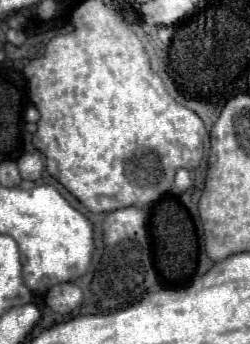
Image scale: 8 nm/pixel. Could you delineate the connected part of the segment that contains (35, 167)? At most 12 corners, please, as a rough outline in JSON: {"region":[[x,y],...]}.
{"region":[[24,154],[18,160],[24,180],[38,180],[44,162],[40,154]]}

